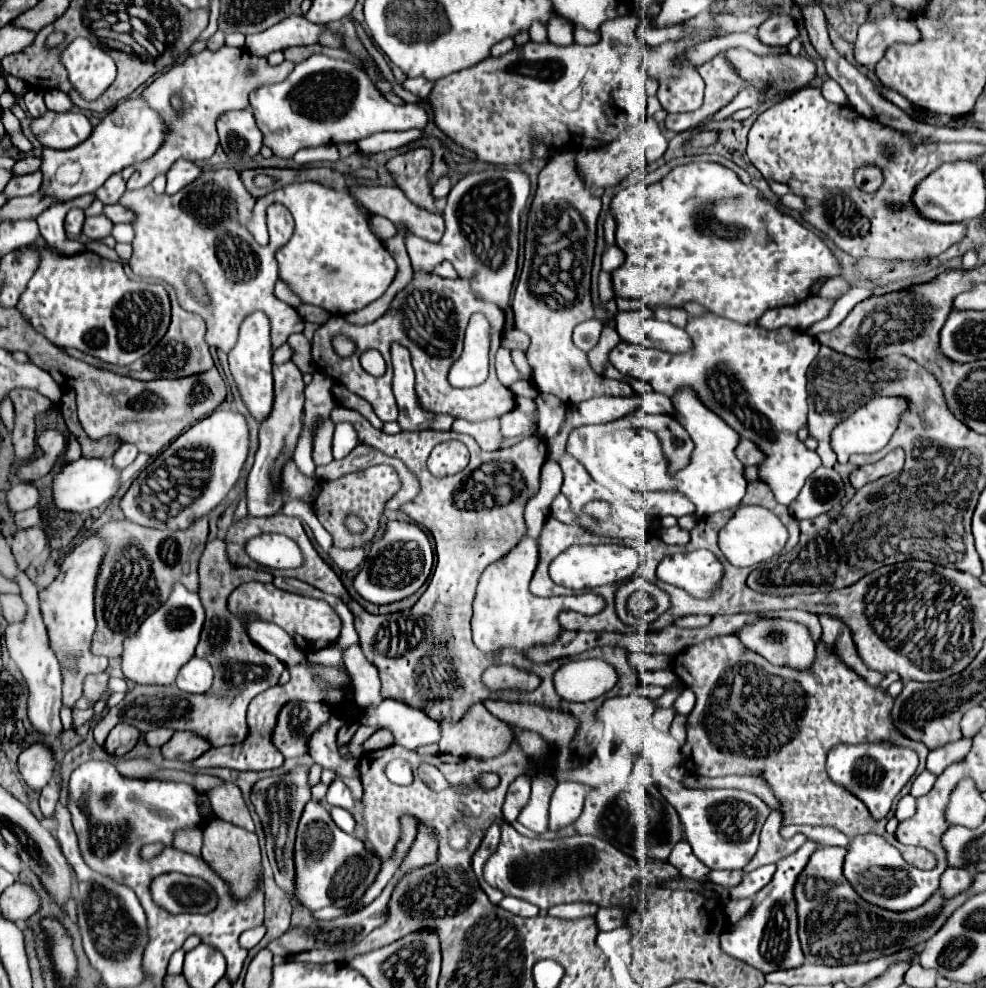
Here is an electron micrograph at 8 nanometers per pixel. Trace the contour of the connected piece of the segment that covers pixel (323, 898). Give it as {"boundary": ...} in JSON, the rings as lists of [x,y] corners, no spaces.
{"boundary":[[[316,799],[308,801],[298,825],[298,835],[296,835],[296,853],[294,853],[296,855],[296,887],[298,887],[296,895],[300,903],[304,903],[308,909],[322,909],[326,905],[336,905],[336,907],[352,905],[374,883],[382,867],[380,855],[372,847],[368,849],[366,843],[360,841],[358,837],[348,835],[340,827],[336,827],[336,823],[330,817],[330,811],[324,805],[326,805],[324,801],[316,801]]]}

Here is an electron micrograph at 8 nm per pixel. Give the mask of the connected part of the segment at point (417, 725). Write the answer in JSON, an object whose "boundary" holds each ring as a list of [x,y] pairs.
{"boundary":[[[392,699],[382,701],[376,709],[362,711],[358,721],[362,725],[380,725],[392,731],[396,743],[406,749],[438,743],[442,737],[438,723],[430,719],[424,711]]]}

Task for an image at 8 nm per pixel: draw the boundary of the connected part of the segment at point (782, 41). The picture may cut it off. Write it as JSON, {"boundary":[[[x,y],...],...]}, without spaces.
{"boundary":[[[774,15],[760,25],[758,37],[766,45],[788,45],[798,37],[798,25],[790,15]]]}

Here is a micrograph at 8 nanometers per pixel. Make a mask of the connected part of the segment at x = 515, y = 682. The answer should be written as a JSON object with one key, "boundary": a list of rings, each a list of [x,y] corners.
{"boundary":[[[490,665],[484,675],[482,681],[486,681],[488,685],[500,685],[500,687],[522,687],[522,689],[534,689],[540,685],[540,677],[536,679],[532,673],[520,673],[518,667],[514,665]]]}

